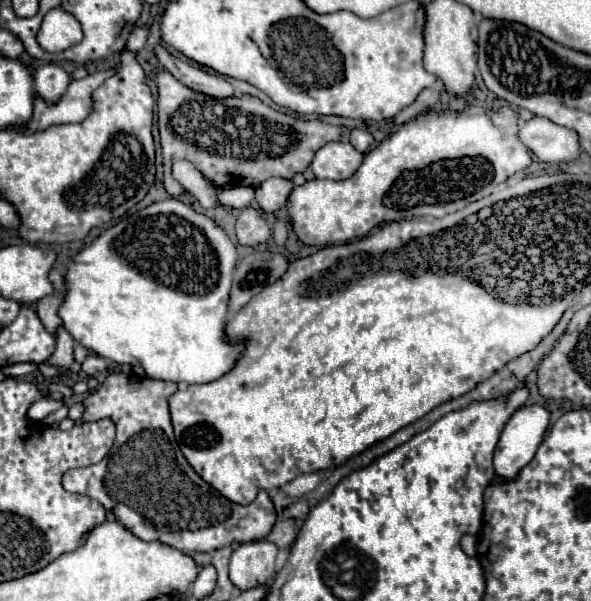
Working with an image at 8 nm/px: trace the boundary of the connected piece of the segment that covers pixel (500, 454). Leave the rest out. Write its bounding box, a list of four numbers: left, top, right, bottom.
[494,405,548,481]

